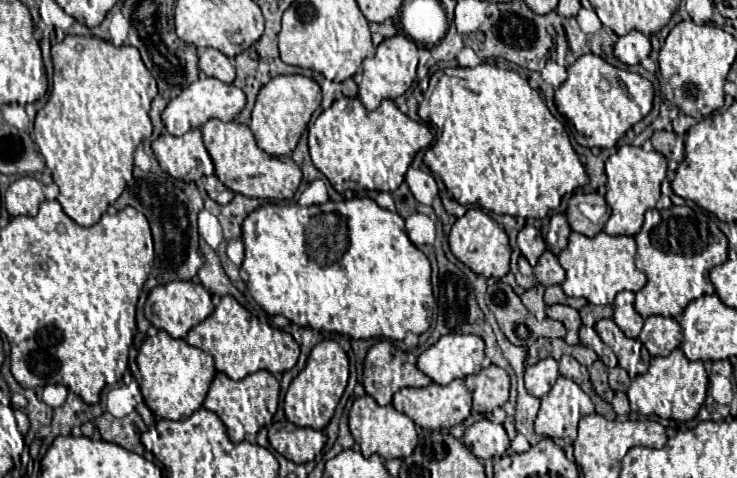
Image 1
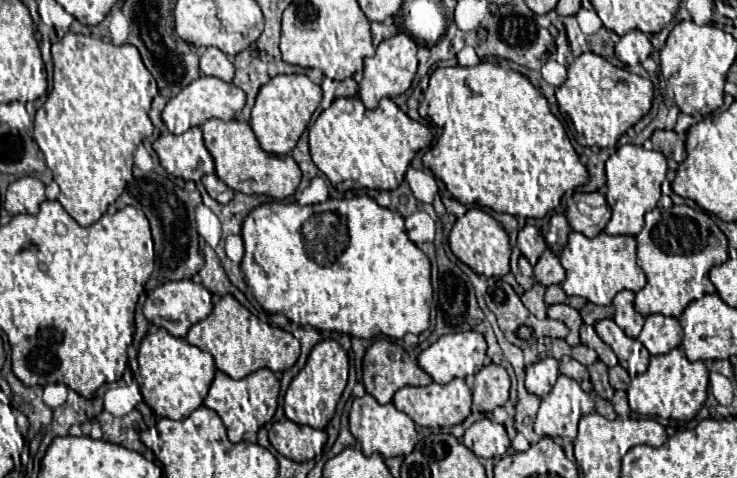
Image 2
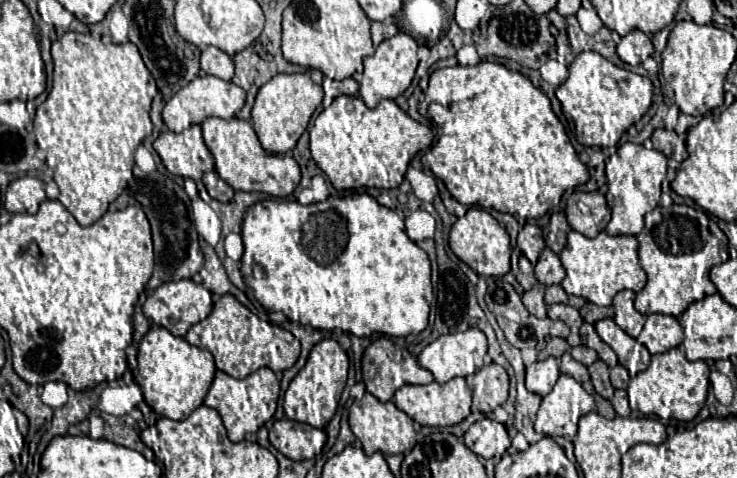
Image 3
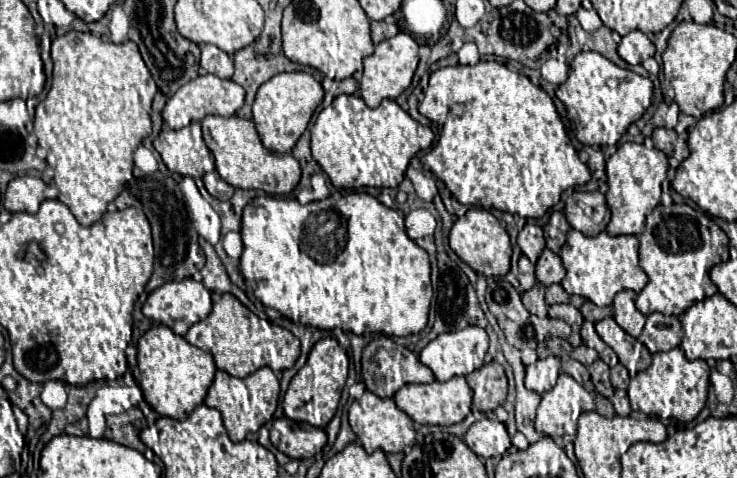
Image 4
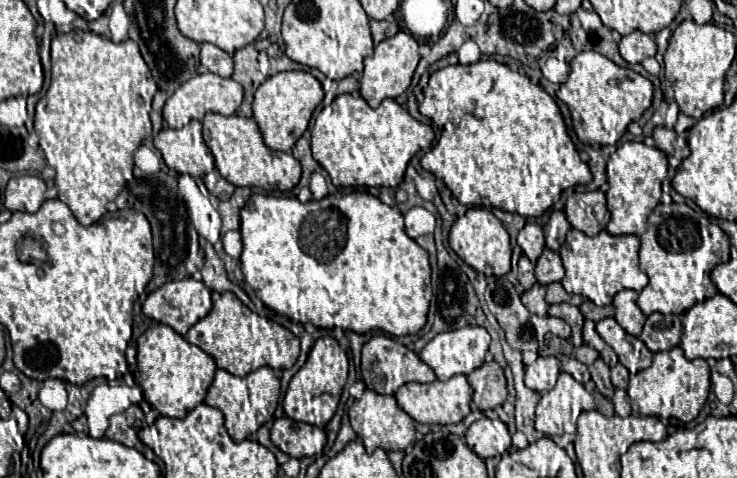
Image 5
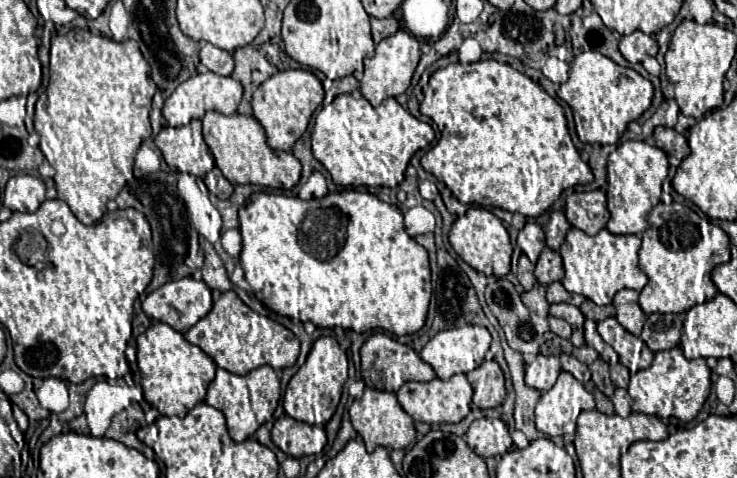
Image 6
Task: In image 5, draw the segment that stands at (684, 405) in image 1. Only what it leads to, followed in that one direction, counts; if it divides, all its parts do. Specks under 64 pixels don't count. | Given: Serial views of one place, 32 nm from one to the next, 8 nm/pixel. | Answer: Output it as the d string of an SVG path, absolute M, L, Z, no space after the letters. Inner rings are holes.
M680 346L668 352L656 352L650 368L634 374L630 378L628 396L632 406L646 416L658 418L678 418L682 422L690 422L698 416L710 392L710 368L704 358L688 360Z

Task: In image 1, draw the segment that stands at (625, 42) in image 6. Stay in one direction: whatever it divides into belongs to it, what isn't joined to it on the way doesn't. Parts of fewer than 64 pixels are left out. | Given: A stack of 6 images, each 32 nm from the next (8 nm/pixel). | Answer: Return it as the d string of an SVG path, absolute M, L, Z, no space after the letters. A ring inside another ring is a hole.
M638 30L620 36L614 46L614 56L628 66L642 62L648 54L650 54L650 40Z

